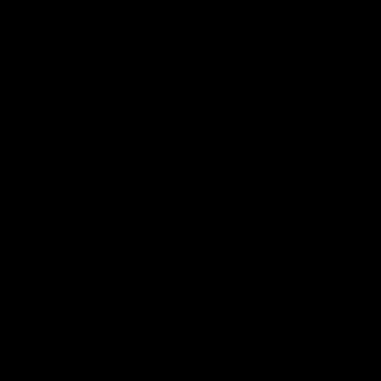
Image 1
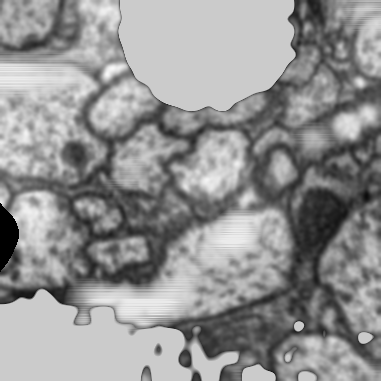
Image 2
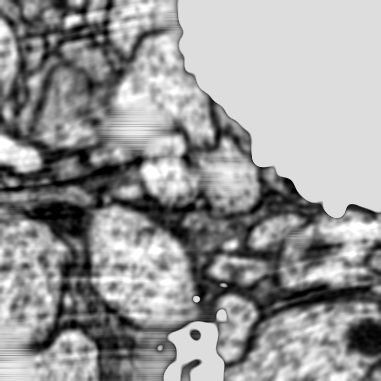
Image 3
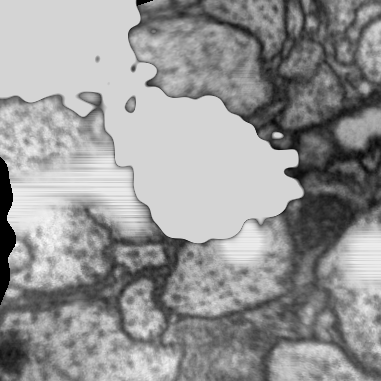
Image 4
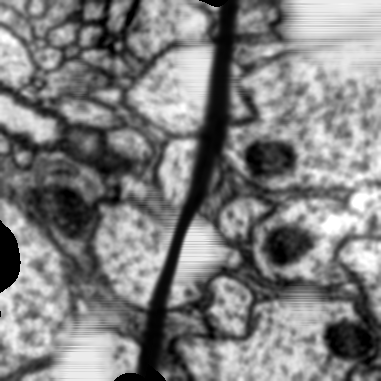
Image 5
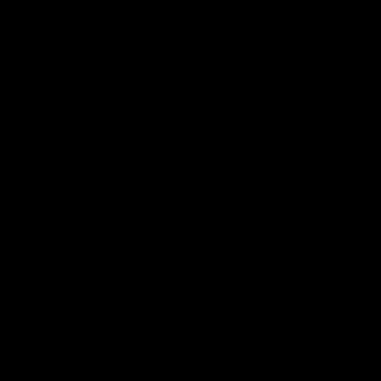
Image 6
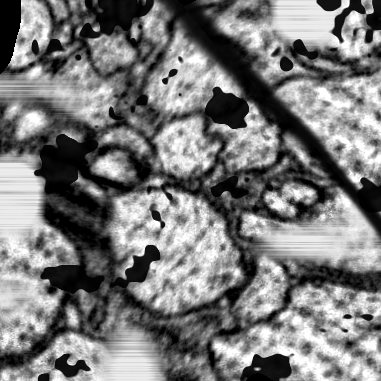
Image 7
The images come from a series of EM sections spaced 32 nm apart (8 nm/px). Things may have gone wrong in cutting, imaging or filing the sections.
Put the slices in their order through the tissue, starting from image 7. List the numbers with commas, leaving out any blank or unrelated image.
7, 2, 4, 3, 5

